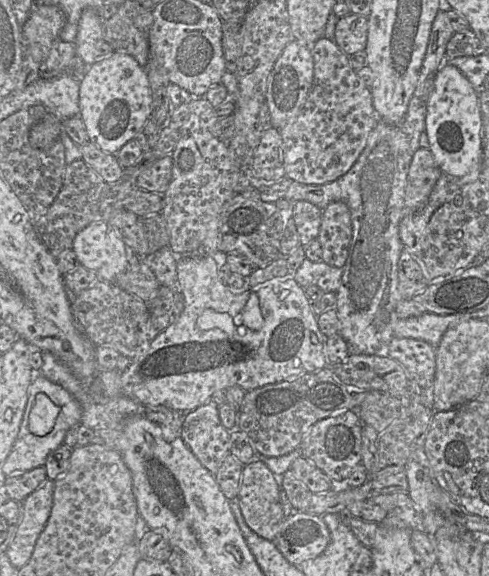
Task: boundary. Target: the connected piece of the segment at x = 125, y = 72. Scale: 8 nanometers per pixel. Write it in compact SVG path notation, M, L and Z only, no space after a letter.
M116 51L109 57L97 59L80 75L79 108L89 140L101 150L116 155L128 141L136 138L151 117L152 96L145 68L132 56Z

